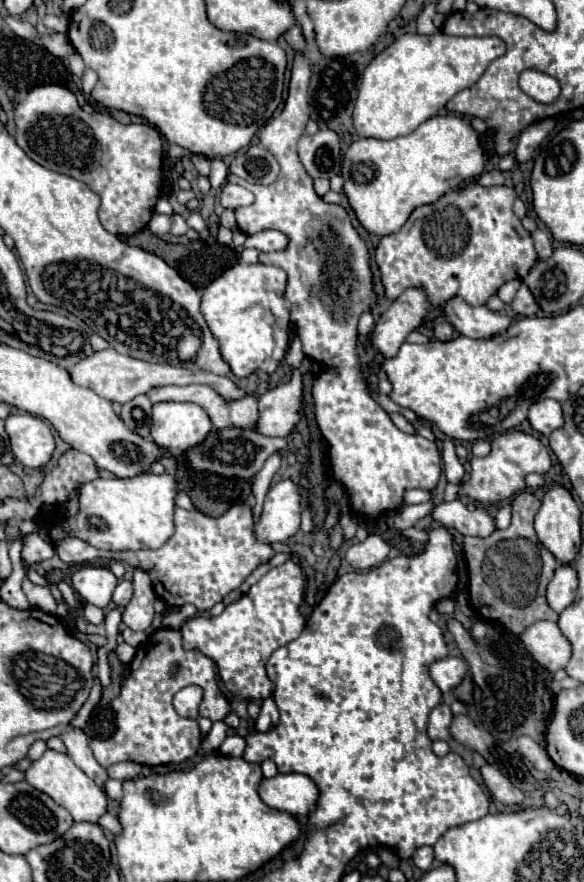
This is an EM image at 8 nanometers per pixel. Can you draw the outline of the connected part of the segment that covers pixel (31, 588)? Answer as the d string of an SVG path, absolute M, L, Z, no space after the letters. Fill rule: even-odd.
M25 576L22 589L24 593L28 593L28 601L34 609L46 609L48 605L54 603L54 597L52 597L52 591L48 587L38 587L36 583L32 583L28 577Z

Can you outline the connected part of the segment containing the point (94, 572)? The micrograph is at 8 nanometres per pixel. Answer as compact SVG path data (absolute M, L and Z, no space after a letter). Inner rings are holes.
M82 567L72 575L74 591L96 607L108 607L112 601L112 593L118 585L118 579L108 567Z

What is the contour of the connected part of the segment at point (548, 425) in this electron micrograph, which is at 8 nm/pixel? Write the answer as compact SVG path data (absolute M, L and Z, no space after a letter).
M544 399L538 401L530 407L528 413L528 421L530 425L542 433L542 435L550 435L554 429L564 425L564 417L562 417L562 405L554 399Z

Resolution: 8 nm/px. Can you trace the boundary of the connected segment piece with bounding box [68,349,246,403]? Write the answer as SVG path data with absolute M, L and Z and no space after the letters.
M116 349L94 351L90 357L84 357L82 361L78 361L68 373L70 373L70 379L76 385L88 387L88 389L96 391L100 397L106 397L108 401L116 401L116 403L128 403L136 395L148 393L152 387L162 387L162 385L190 385L190 383L210 385L212 389L216 389L226 399L238 399L238 397L244 397L246 395L246 391L238 389L228 377L212 375L212 373L206 373L206 371L192 371L192 369L186 369L186 367L172 367L172 365L148 363L148 361L140 361L140 359L132 359L128 355L122 355Z

